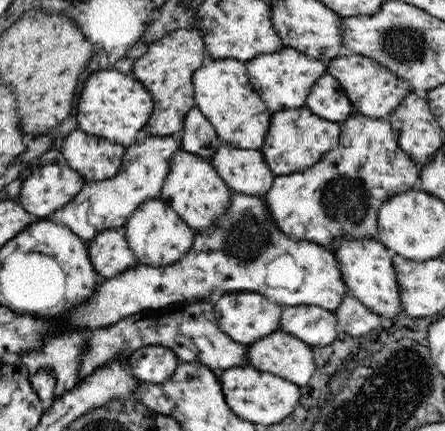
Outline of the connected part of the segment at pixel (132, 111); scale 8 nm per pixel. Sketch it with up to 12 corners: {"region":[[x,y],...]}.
{"region":[[95,72],[79,128],[125,148],[142,139],[153,102],[132,74]]}

